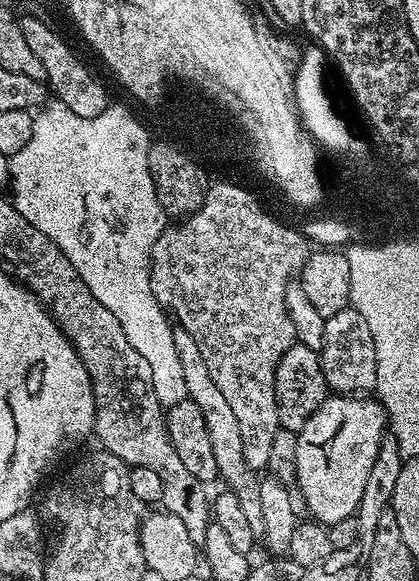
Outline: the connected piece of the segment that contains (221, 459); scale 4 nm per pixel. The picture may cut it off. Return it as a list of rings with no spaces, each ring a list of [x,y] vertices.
[[[180,329],[174,330],[173,336],[181,345],[185,343],[185,347],[179,349],[179,361],[183,364],[183,381],[187,381],[189,400],[199,405],[200,412],[203,413],[208,436],[211,439],[211,450],[218,465],[218,476],[222,480],[225,478],[224,486],[231,493],[235,493],[235,497],[239,497],[239,505],[245,510],[254,536],[261,537],[263,536],[263,508],[259,506],[259,475],[251,469],[247,457],[243,457],[243,433],[239,429],[239,421],[235,418],[227,397],[223,397],[223,392],[215,385],[215,381],[211,381],[211,369],[207,369],[207,361],[203,361],[203,353],[195,337],[187,333],[185,341],[181,341],[183,330]]]

